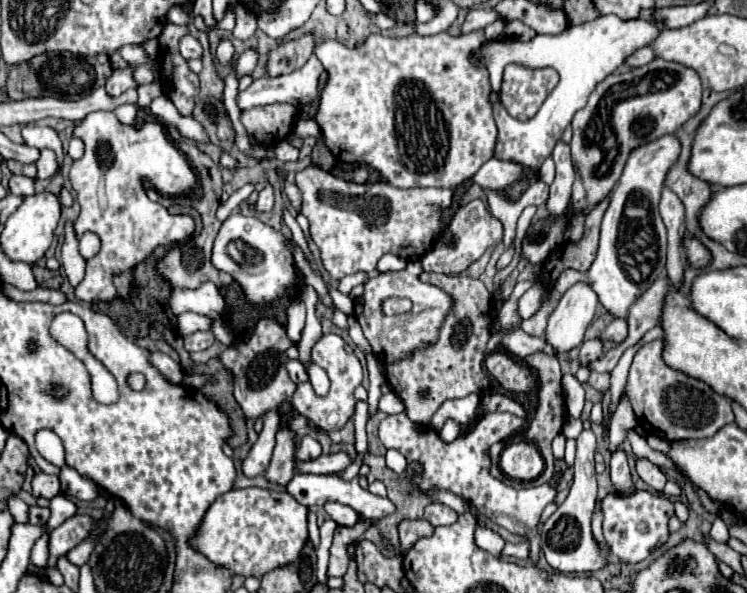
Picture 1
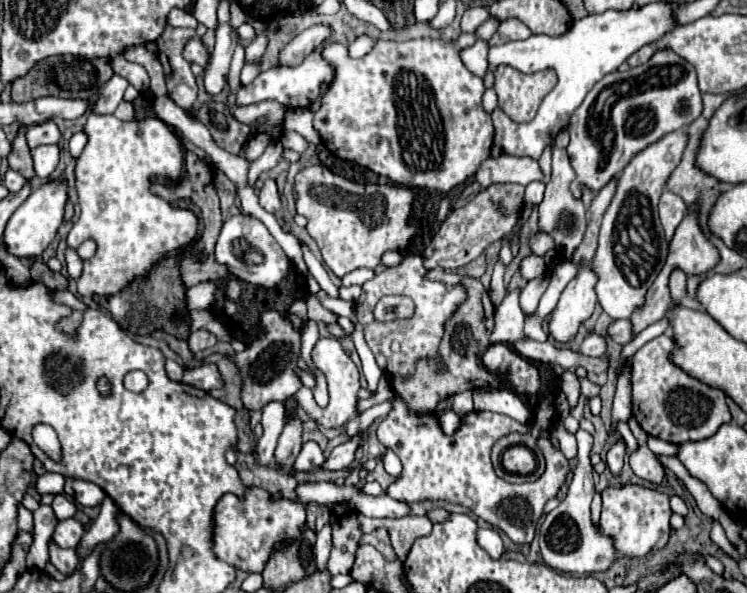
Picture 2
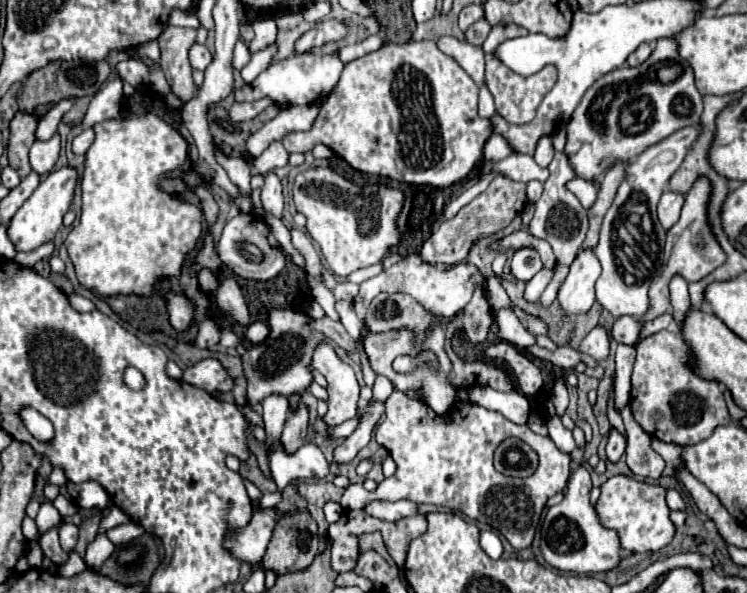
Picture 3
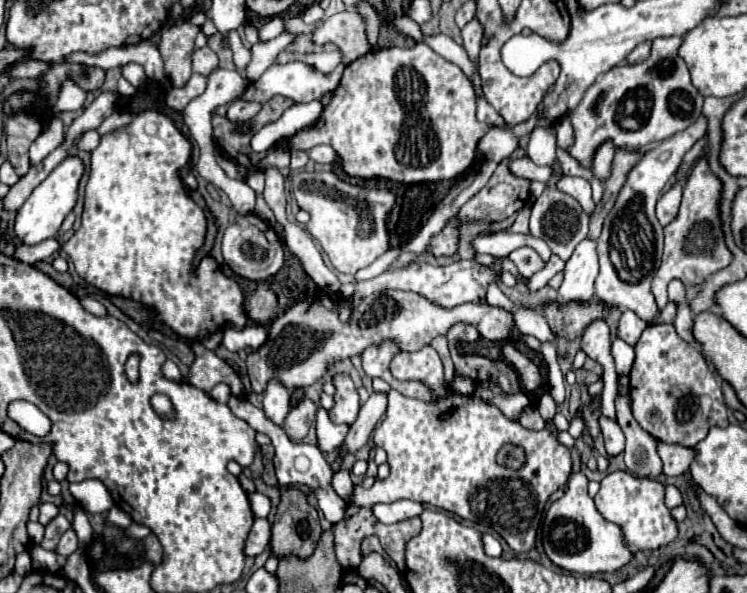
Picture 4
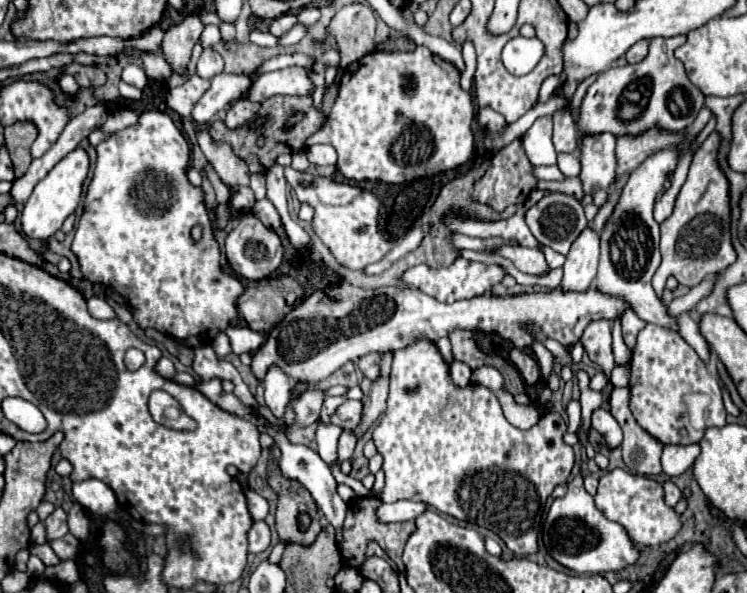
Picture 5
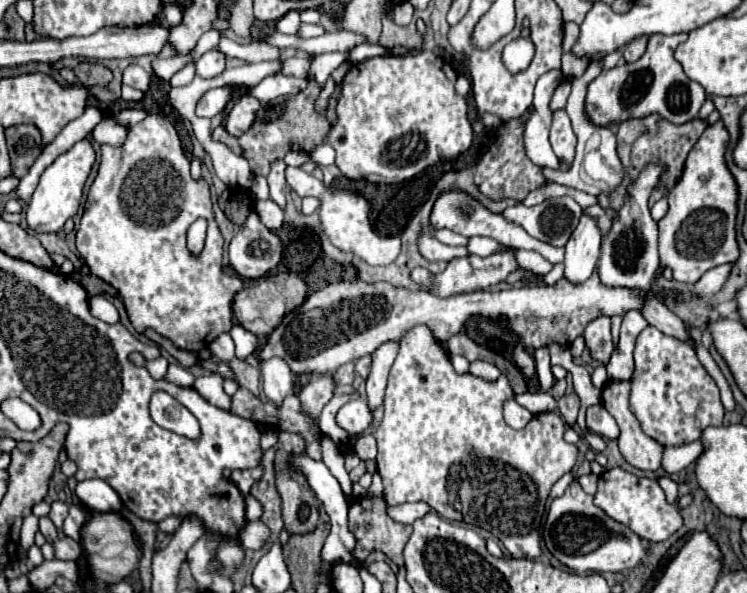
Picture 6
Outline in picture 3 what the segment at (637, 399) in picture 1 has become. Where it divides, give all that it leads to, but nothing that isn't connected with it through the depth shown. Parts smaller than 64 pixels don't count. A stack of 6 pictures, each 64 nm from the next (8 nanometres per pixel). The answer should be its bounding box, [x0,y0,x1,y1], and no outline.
[630,330,730,446]

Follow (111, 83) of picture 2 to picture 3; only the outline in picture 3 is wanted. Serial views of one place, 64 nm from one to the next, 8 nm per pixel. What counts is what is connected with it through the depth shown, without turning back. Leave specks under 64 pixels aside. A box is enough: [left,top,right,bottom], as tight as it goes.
[80,78,122,128]

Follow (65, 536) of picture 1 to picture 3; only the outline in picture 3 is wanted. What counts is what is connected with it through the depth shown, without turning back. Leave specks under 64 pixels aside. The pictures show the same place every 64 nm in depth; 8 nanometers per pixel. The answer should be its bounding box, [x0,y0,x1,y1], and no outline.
[60,522,78,551]

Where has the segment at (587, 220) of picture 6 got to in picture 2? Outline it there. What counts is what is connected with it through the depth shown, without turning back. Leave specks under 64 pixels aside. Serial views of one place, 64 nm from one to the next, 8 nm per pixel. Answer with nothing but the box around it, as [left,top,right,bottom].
[550,262,598,342]

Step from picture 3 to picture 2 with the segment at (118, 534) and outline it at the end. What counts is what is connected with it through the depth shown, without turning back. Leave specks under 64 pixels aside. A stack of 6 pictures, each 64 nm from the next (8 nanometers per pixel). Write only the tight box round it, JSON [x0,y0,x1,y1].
[77,498,120,557]

